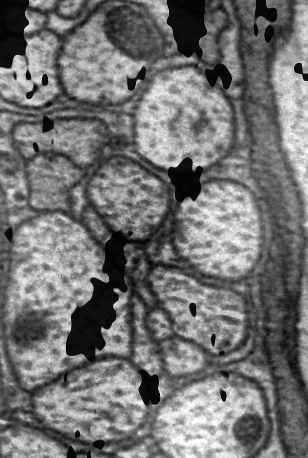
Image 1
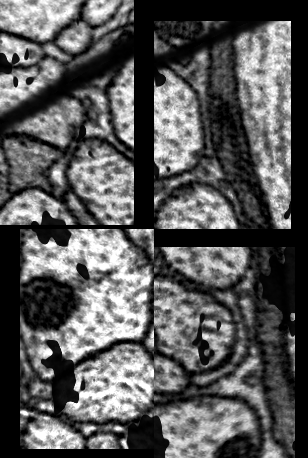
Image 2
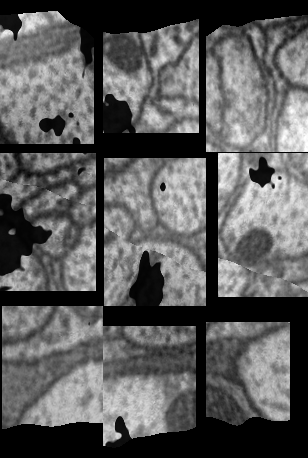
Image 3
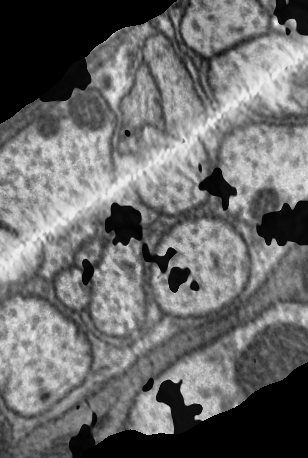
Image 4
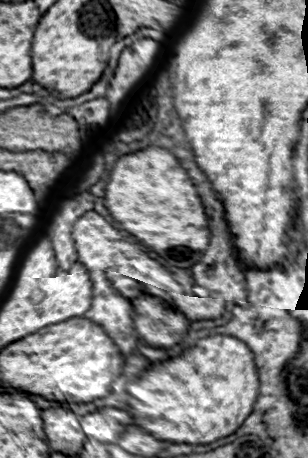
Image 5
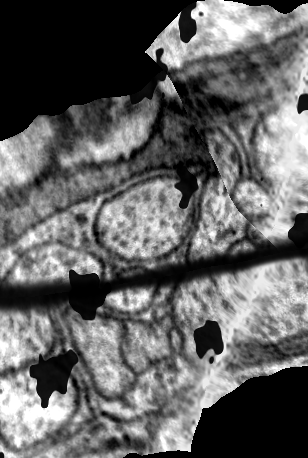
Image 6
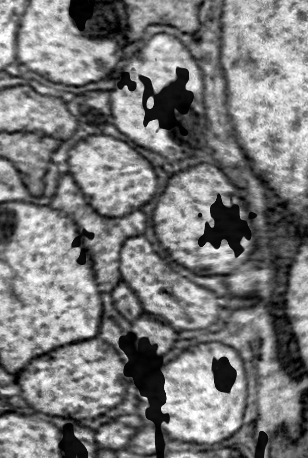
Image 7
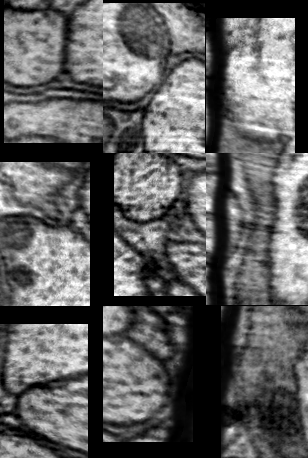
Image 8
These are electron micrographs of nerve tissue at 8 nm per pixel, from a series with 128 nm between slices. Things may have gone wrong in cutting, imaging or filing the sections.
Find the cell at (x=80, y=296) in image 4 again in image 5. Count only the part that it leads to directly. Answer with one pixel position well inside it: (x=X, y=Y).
(x=159, y=321)

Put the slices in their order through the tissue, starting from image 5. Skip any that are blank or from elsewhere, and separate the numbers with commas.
5, 7, 3, 4, 8, 6, 1, 2

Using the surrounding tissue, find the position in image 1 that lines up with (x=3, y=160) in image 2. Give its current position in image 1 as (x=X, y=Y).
(x=29, y=186)

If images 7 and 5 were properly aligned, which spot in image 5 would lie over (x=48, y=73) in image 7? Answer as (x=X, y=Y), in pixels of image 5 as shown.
(x=63, y=93)

